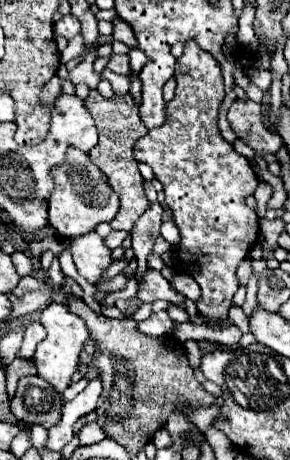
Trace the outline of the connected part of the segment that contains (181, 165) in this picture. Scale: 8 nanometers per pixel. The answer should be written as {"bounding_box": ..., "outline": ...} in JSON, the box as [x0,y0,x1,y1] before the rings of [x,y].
{"bounding_box":[133,39,261,323],"outline":[[[191,39],[185,43],[183,55],[177,59],[175,77],[177,77],[175,97],[165,105],[165,123],[161,127],[149,129],[147,135],[139,139],[139,143],[135,143],[133,153],[135,159],[139,163],[147,163],[153,169],[155,177],[163,183],[165,205],[173,211],[175,223],[181,231],[179,251],[187,249],[193,251],[197,257],[207,257],[205,261],[197,261],[195,265],[179,265],[179,269],[191,275],[201,287],[201,299],[197,301],[199,313],[205,315],[211,323],[221,323],[227,319],[233,295],[239,289],[235,271],[259,241],[261,233],[259,217],[255,209],[249,209],[245,205],[245,199],[255,193],[259,179],[255,177],[253,165],[243,155],[239,155],[231,143],[227,143],[221,137],[221,131],[217,127],[217,115],[225,95],[219,61],[209,51],[203,51],[199,43]]]}

